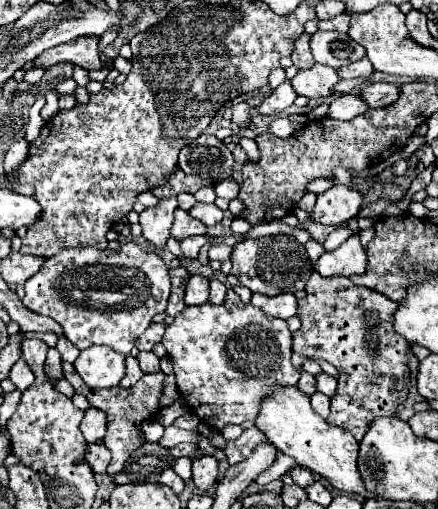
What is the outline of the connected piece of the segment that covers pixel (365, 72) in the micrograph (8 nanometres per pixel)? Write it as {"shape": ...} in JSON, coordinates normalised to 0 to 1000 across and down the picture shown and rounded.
{"shape":[[[826,114],[799,130],[772,134],[772,149],[781,157],[790,157],[790,153],[845,153],[849,141],[854,141],[854,134],[849,134],[849,122],[840,114]]]}

